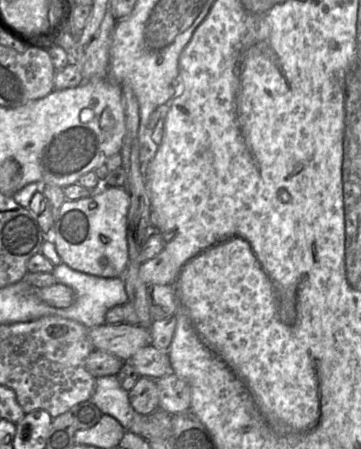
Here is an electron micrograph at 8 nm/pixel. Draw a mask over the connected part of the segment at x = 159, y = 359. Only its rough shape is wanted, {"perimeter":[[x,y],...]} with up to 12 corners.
{"perimeter":[[152,345],[124,363],[155,380],[174,373],[167,350]]}

